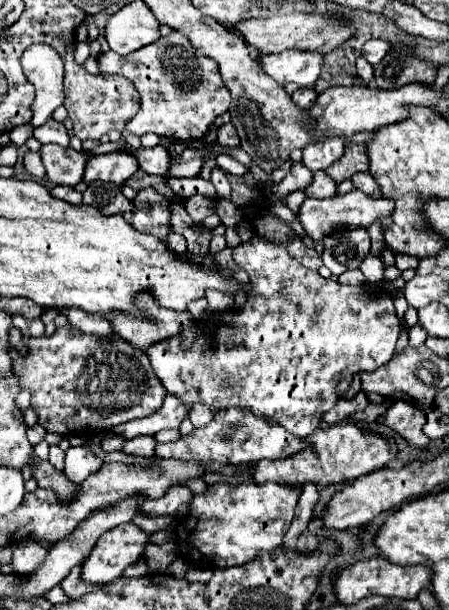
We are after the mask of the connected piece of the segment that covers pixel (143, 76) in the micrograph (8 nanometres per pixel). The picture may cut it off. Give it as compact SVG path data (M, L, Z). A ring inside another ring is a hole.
M176 30L128 56L109 50L102 53L97 62L101 73L122 74L140 92L140 109L125 126L136 136L152 132L170 140L200 140L210 130L216 116L230 106L230 92L220 78L218 64L196 50L190 40ZM110 58L116 58L114 67Z

